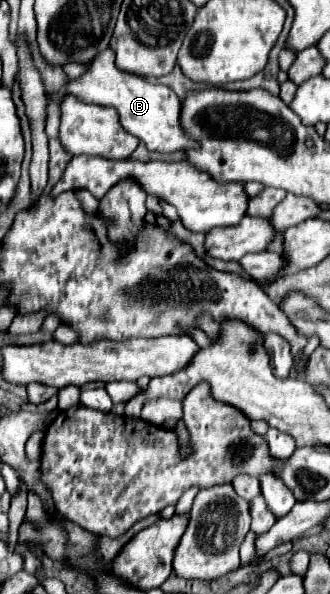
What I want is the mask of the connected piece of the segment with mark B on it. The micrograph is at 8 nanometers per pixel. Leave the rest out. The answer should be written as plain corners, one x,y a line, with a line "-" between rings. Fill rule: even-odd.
111,48
101,50
89,64
85,64
85,72
79,78
71,78
67,84
67,92
73,94
81,102
113,106
119,112
119,120
123,128
137,136
149,150
155,152
183,152
189,146
197,146
189,140
181,126
179,126
179,110
181,100
179,96
161,84
151,84
145,78
125,72
115,66
115,52

